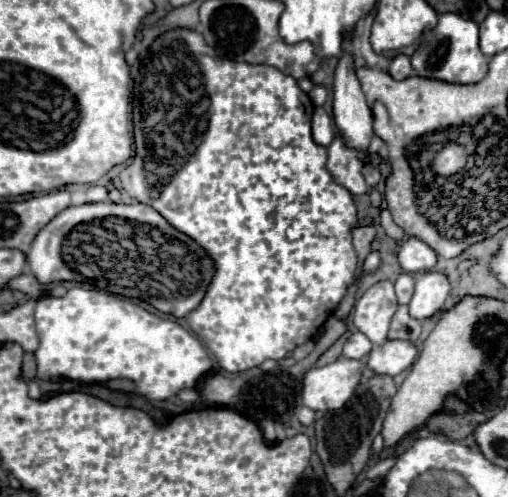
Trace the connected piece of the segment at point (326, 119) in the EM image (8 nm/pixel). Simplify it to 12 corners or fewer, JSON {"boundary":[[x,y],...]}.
{"boundary":[[324,108],[312,116],[312,138],[320,146],[334,140],[332,118]]}

